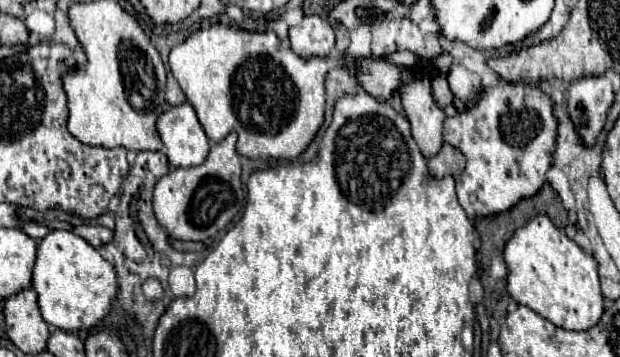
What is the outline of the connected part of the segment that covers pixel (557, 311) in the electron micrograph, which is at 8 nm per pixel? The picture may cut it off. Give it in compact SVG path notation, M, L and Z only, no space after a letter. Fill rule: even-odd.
M536 216L526 226L518 228L514 236L506 242L504 260L508 266L508 294L522 306L532 308L552 324L566 328L566 330L588 330L592 328L602 312L604 312L604 298L600 292L598 280L598 264L592 254L582 252L582 248L566 236L564 230L556 228L548 216Z

